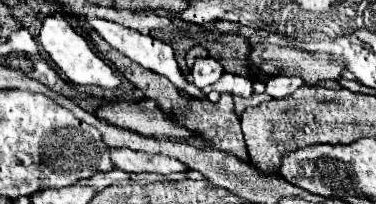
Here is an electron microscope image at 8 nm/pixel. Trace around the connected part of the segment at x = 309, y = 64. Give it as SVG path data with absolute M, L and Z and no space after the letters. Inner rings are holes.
M254 44L248 54L248 66L258 68L264 76L298 76L306 86L314 86L320 80L338 80L344 70L342 60L330 60L326 54L312 54L274 44Z

